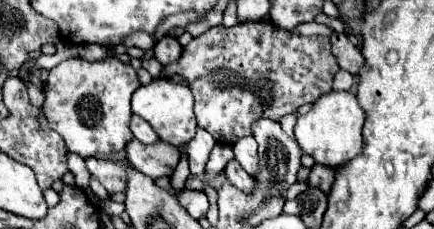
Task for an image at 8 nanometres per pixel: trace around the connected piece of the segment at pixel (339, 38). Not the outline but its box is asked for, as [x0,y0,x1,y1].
[330,33,364,75]

